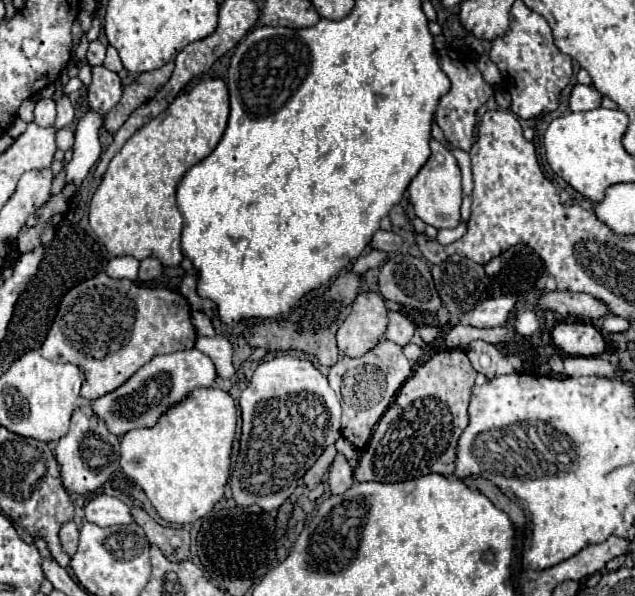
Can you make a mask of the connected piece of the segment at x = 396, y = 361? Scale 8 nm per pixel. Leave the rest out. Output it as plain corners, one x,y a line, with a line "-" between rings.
391,340
379,342
373,350
369,350
361,358
341,356
339,362
329,372
331,388
343,398
343,418
341,418
341,434
355,448
365,448
373,426
379,422
383,412
393,402
401,384
411,376
411,362
405,358
403,348

